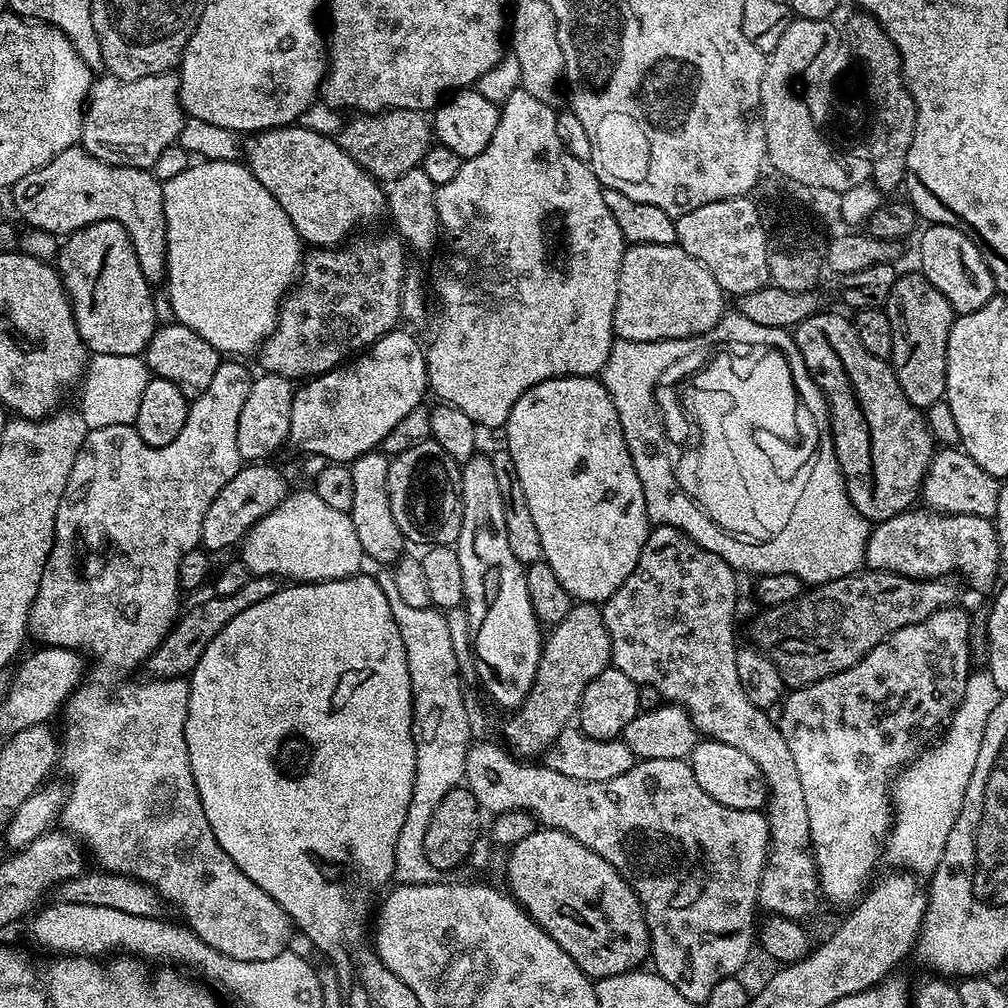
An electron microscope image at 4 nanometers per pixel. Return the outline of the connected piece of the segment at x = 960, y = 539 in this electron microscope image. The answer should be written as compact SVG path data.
M916 511L900 512L894 518L879 521L869 531L865 565L873 572L893 572L915 580L934 580L947 577L947 572L957 572L968 579L970 587L991 593L997 587L996 575L1002 571L995 523L974 514Z

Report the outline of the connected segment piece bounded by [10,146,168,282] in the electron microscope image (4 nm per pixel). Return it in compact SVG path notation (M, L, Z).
M77 146L62 150L46 166L26 174L26 178L12 185L10 195L29 229L71 234L103 220L118 222L134 246L142 274L150 282L165 279L168 263L164 185L149 169L107 164Z

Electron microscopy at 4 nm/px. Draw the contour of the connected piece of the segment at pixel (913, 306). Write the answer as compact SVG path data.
M913 270L897 275L894 290L884 303L884 312L890 318L890 330L894 330L894 350L890 363L902 386L902 394L910 398L915 408L927 410L934 402L945 399L946 366L948 365L948 339L954 313L946 294L926 279L924 273Z

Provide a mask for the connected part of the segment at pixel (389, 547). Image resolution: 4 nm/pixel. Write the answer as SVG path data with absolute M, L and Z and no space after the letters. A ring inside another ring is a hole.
M375 450L362 454L352 461L350 467L354 476L354 506L350 513L354 531L358 533L365 557L377 560L380 566L392 566L406 552L406 541L398 522L394 522L394 510L390 510L390 490L388 489L389 457L383 451Z

